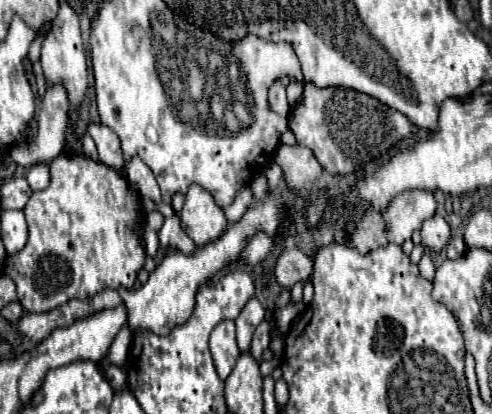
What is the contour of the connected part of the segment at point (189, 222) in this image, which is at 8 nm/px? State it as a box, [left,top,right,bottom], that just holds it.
[180,184,228,246]

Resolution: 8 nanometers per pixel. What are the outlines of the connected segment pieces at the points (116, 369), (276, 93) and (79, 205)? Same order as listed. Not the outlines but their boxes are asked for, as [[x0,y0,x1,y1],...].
[[106,366,126,394],[268,80,290,118],[6,154,146,312]]

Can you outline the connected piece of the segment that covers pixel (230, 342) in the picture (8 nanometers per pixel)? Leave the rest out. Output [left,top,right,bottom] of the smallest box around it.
[210,320,240,380]

